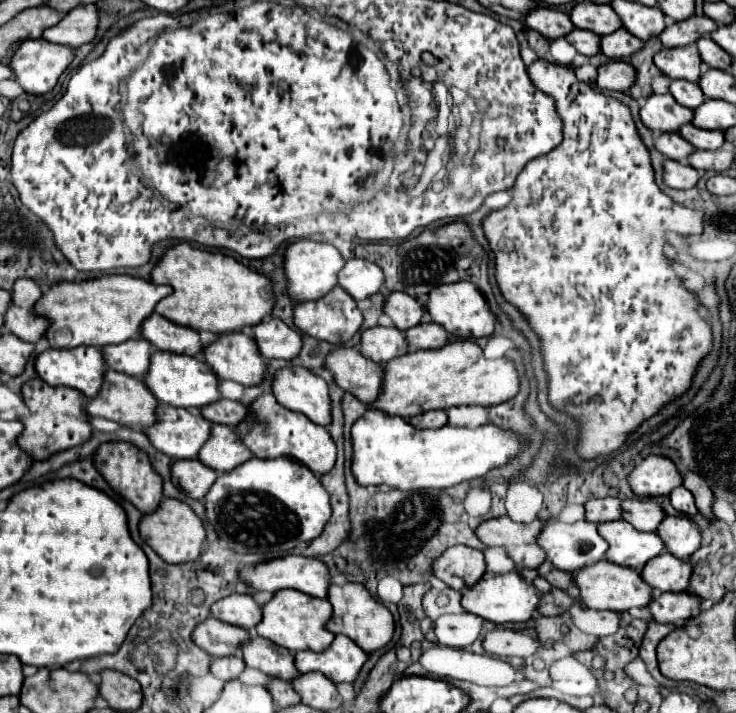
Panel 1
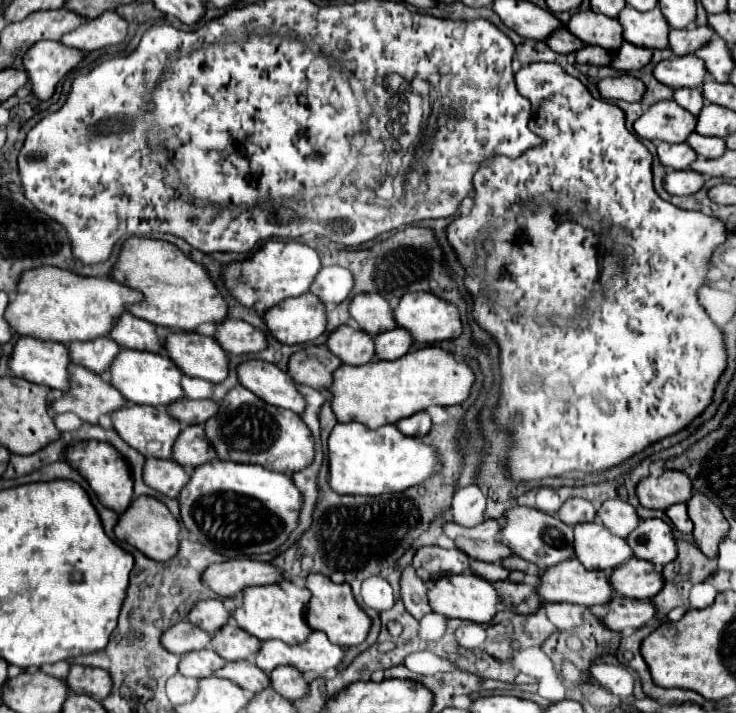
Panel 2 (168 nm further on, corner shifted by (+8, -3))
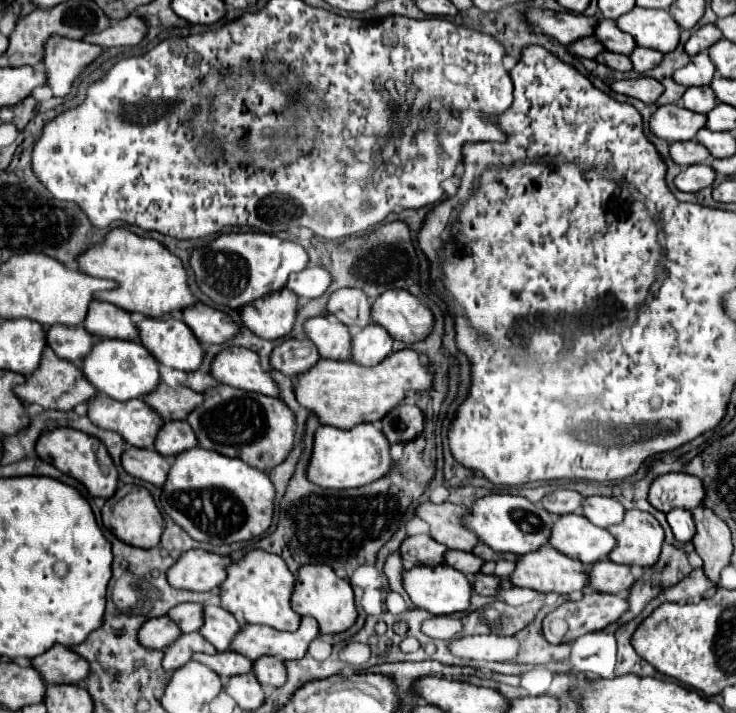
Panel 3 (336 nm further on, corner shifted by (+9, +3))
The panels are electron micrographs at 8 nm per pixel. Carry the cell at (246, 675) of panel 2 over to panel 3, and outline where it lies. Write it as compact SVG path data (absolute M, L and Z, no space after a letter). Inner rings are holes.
M233 650L217 652L213 656L209 656L209 654L195 654L193 660L209 666L211 670L215 670L223 678L231 678L231 676L253 672L253 662L247 660L243 654L233 652Z

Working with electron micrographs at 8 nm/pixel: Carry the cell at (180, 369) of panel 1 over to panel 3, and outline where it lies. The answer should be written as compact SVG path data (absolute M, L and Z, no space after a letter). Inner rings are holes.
M99 340L99 344L95 344L95 352L83 360L83 374L99 392L115 400L143 398L161 382L159 362L153 358L153 354L143 348L143 344L127 340Z

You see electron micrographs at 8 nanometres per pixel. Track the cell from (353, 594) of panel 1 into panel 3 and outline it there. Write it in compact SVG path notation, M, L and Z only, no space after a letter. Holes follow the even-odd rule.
M303 566L299 568L297 584L291 596L291 606L301 616L313 616L319 622L321 634L339 634L349 630L357 620L357 608L349 580L339 578L331 566Z

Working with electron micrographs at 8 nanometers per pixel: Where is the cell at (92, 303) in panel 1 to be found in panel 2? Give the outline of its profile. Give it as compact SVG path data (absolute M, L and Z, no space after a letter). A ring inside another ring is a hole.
M40 266L22 272L16 296L10 300L4 318L22 336L70 344L74 340L86 342L108 336L116 318L126 310L124 306L136 302L142 302L138 290L118 284L108 276L86 278L56 266Z

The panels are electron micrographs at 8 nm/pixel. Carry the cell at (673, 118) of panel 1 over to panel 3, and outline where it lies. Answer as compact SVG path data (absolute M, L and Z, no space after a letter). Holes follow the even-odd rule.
M665 104L653 110L649 130L667 142L691 140L705 126L705 120L707 118L703 114L695 114L675 104Z

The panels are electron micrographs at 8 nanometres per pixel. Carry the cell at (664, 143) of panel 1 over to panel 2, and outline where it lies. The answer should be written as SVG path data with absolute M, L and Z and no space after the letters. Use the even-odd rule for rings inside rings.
M658 144L658 156L660 162L668 168L668 170L686 170L690 168L690 164L698 158L698 154L686 144Z

